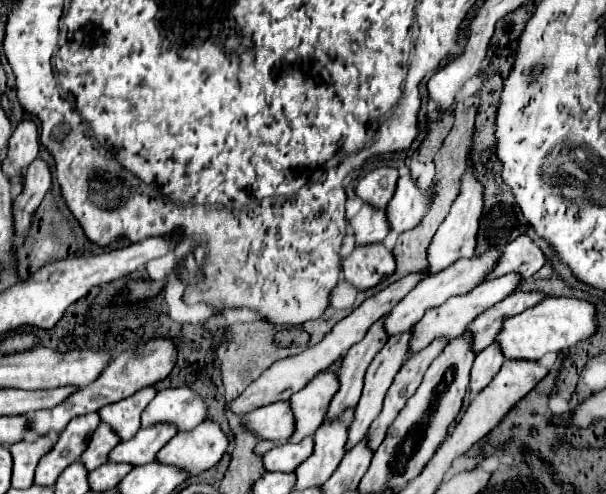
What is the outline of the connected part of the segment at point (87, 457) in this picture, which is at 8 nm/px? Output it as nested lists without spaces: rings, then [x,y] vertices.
[[[100,423],[96,427],[96,431],[92,433],[86,451],[80,455],[80,463],[88,471],[94,471],[96,467],[100,467],[108,461],[108,451],[112,451],[112,447],[116,447],[118,443],[120,443],[120,439],[116,439],[112,429],[108,425]]]

